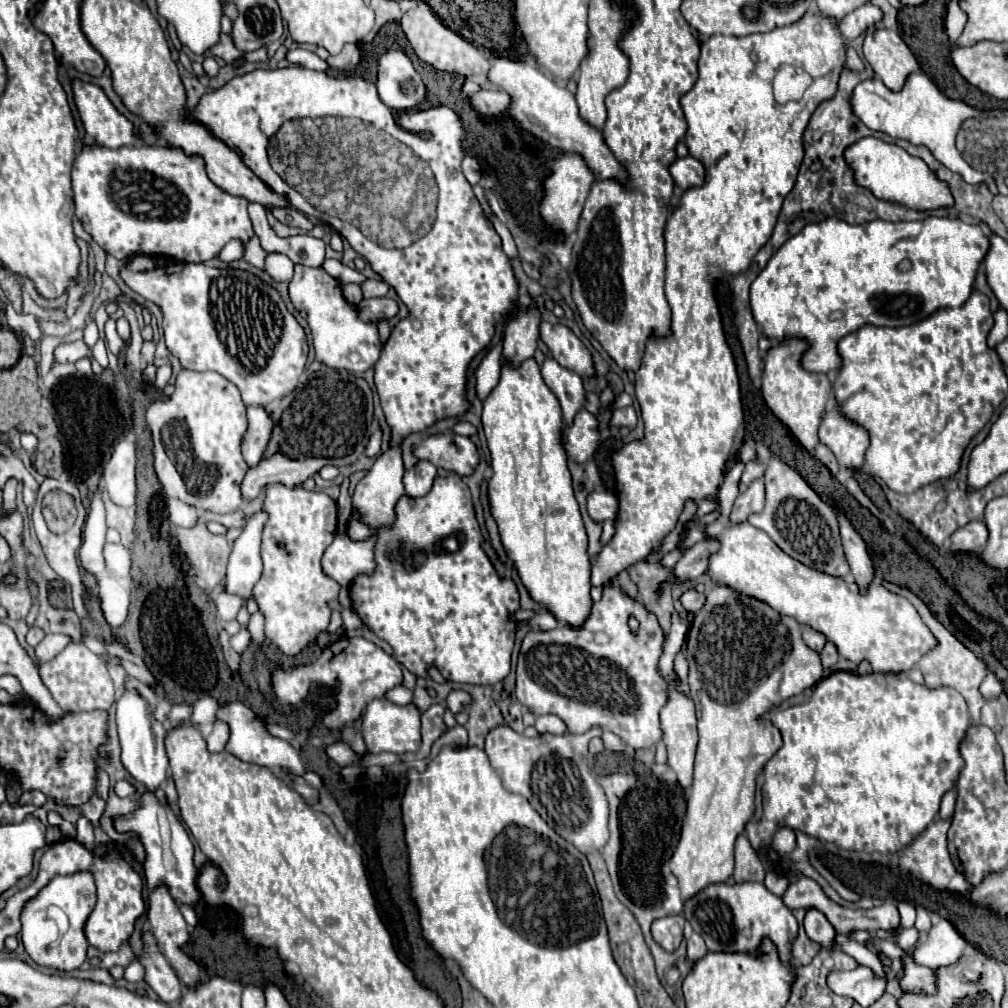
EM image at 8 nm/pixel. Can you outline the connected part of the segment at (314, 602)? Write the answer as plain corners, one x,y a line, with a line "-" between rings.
274,484
266,488
264,506
268,512
268,522
262,532
262,560
264,560
264,572
258,584
254,586
254,600
260,606
260,612
266,616
266,636
288,656
298,654
310,640
314,640
322,630
328,628
330,622
330,608
328,600
338,598
338,582
324,574
322,570
322,554
330,546
330,542
336,536
336,502
324,494
314,490
304,490
300,486
288,488
282,484

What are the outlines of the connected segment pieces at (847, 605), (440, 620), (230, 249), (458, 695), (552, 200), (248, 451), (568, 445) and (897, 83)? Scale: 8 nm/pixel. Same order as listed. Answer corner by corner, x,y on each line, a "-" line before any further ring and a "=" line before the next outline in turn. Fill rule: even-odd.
736,462
727,471
717,494
720,518
708,524
708,536
720,540
720,550
710,556
708,564
712,580
736,588
746,596
768,602
782,616
792,616
800,624
808,624
834,642
842,658
856,664
868,660
874,672
908,672
926,652
938,646
936,636
904,596
898,596
876,582
868,586
868,592
860,592
854,580
818,572
790,558
772,542
766,532
754,528
752,524
744,522
730,526
728,512
731,512
740,493
738,484
743,472
742,462
=
448,474
444,478
436,478
432,490
420,498
410,498
404,494
396,502
396,520
388,526
372,528
370,524
362,522
362,514
358,510
352,510
348,536
356,542
376,536
374,546
376,568
372,574
360,574
354,578
350,586
350,600
352,610
358,614
358,618
378,638
386,640
392,646
394,650
392,656
396,662
400,662
418,678
430,678
428,668
438,668
446,680
460,684
496,684
510,674
510,654
514,648
514,634
516,634
516,622
512,620
512,614
520,608
518,588
512,578
498,576
494,564
482,550
484,538
476,520
472,494
460,476
-
458,532
460,532
460,548
456,552
446,552
440,546
442,540
-
402,544
420,552
412,568
410,562
414,562
414,556
410,560
402,560
400,564
388,560
388,552
=
232,240
232,242
228,242
224,248
222,248
222,252
220,252
220,260
222,262
232,262
232,260
240,260
242,256
244,256
244,248
246,248
246,244
242,242
242,240
=
452,690
446,698
446,706
452,714
458,714
468,704
470,704
470,694
466,694
464,690
=
564,154
562,158
555,159
549,168
550,176
544,182
546,196
540,204
540,214
552,228
562,230
566,236
570,236
578,226
578,218
580,218
582,206
588,198
588,192
592,188
594,176
592,176
592,172
588,172
584,160
580,160
580,156
576,156
576,154
=
250,406
248,408
248,432
242,444
242,454
250,468
258,466
260,460
264,458
272,430
274,430
272,414
262,406
=
580,410
574,416
572,426
562,428
562,442
572,462
586,462
598,448
598,420
588,410
=
886,28
866,34
864,58
892,92
900,92
906,78
920,70
916,56
904,44
900,34

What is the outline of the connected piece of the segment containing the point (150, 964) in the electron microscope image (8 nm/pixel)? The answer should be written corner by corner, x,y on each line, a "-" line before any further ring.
144,932
144,944
146,944
144,956
140,958
140,962
146,968
144,980
158,994
158,998
162,1002
166,1002
170,1006
178,1004
182,1000
182,982
180,982
180,978
176,976
172,966
166,962
166,958
160,952
154,938
146,932

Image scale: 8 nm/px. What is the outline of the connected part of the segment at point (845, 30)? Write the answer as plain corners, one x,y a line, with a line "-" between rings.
866,2
842,18
840,32
846,40
854,40
856,36
874,28
882,18
884,18
884,12
872,2

